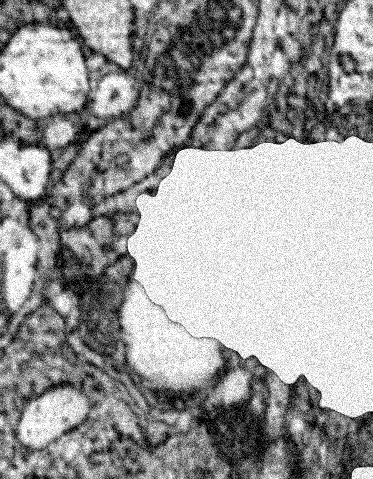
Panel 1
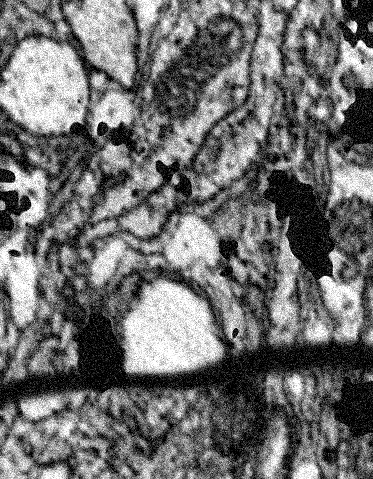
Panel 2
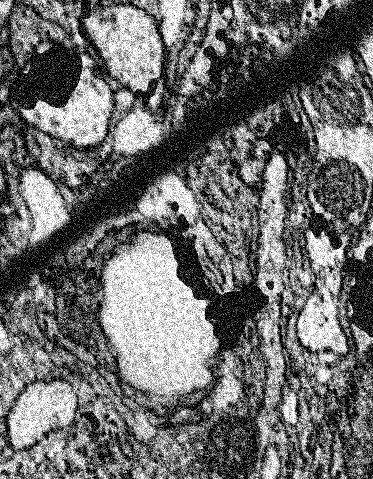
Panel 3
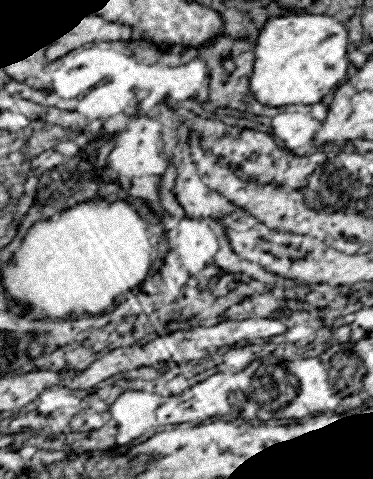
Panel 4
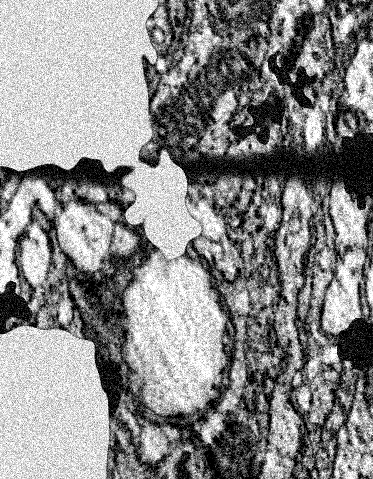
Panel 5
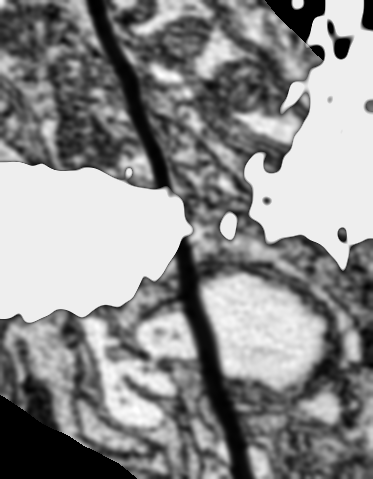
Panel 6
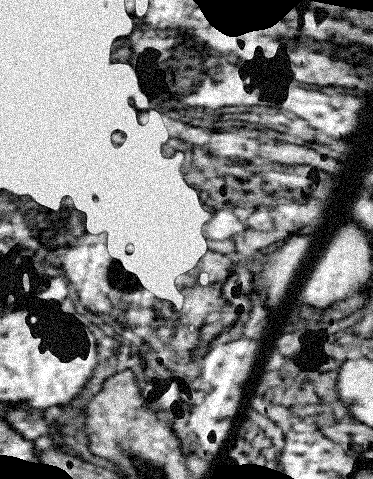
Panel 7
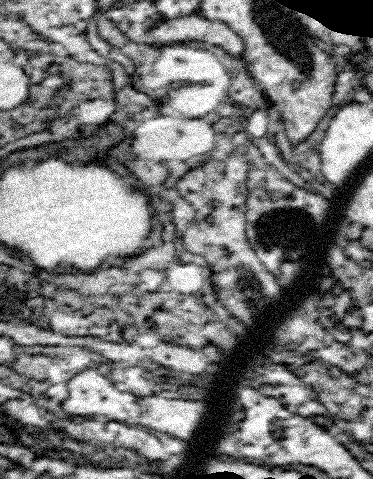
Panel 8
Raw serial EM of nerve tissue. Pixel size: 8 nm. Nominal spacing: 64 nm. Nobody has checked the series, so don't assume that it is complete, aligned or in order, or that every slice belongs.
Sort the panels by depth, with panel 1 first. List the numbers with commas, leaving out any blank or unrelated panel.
1, 2, 3, 4, 5, 6, 7, 8

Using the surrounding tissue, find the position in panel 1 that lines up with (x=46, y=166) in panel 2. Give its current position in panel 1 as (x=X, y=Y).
(x=46, y=149)

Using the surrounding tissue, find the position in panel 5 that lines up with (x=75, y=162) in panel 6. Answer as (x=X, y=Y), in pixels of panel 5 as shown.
(x=166, y=127)

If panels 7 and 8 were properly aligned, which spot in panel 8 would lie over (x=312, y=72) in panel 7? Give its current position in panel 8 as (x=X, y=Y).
(x=101, y=430)

